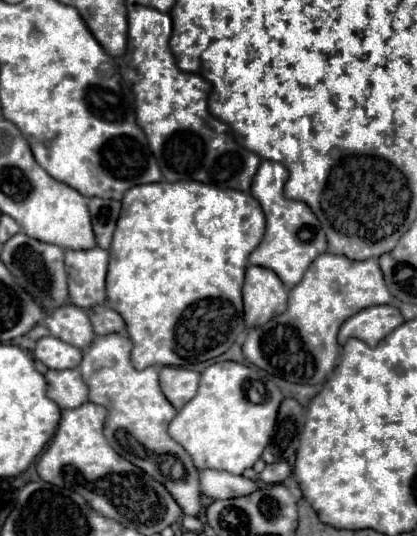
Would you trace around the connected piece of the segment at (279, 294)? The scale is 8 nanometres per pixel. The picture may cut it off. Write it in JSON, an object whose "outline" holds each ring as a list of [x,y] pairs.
{"outline":[[[249,266],[243,284],[245,324],[247,328],[263,326],[269,318],[283,314],[287,308],[287,290],[277,274],[269,268]]]}

